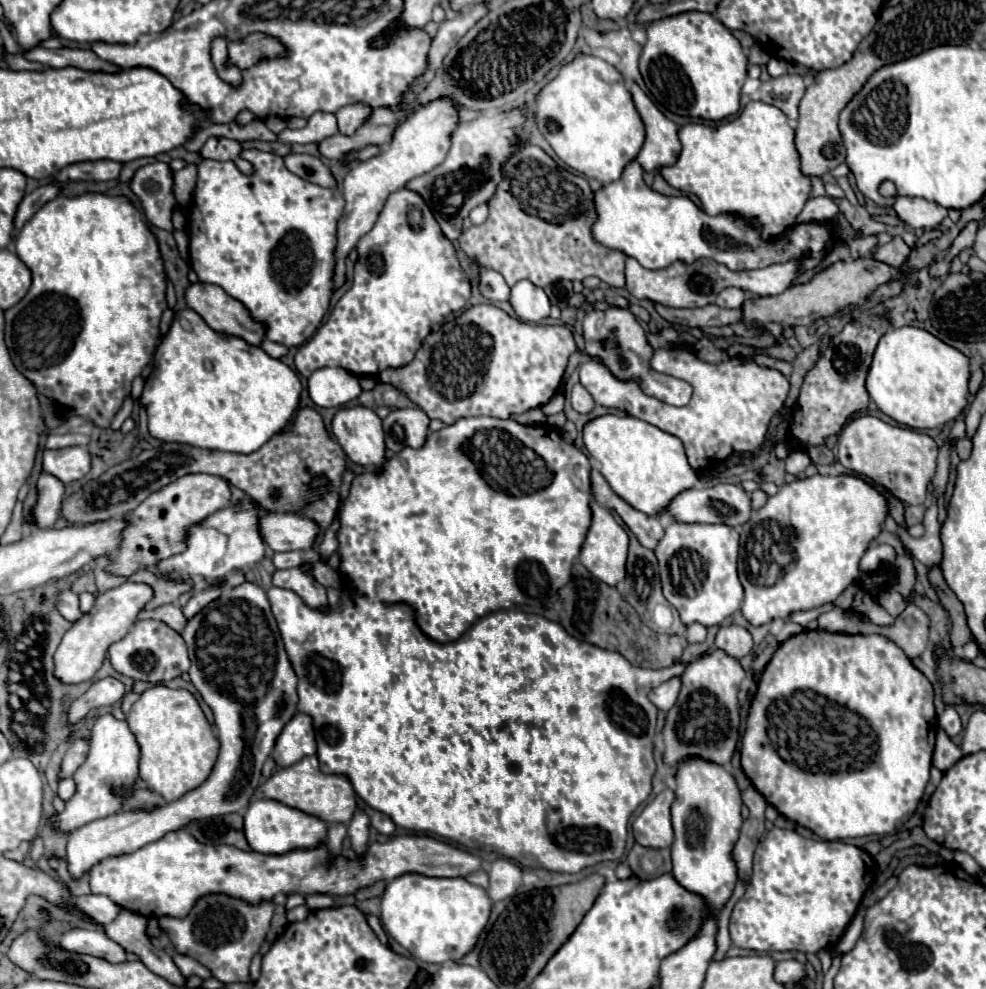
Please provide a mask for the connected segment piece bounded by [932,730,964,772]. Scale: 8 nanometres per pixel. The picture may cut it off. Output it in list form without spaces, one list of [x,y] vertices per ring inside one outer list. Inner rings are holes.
[[[938,730],[936,750],[934,750],[934,760],[932,760],[932,764],[934,764],[940,772],[946,772],[946,770],[952,768],[962,756],[964,756],[964,754],[962,754],[960,746],[956,746],[956,744],[944,734],[944,730]]]

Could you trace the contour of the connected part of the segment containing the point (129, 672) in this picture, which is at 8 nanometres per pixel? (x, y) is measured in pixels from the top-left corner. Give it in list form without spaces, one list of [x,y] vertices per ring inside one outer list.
[[[138,620],[120,642],[114,642],[108,648],[108,660],[116,672],[132,680],[144,680],[152,684],[168,682],[190,668],[186,642],[178,632],[160,620]]]

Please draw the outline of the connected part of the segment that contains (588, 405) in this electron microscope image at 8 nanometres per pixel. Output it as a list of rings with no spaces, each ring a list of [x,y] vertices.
[[[576,384],[572,388],[572,394],[570,394],[570,402],[572,402],[572,408],[580,414],[588,414],[592,408],[594,408],[594,400],[592,396],[588,394],[588,390],[580,384]]]

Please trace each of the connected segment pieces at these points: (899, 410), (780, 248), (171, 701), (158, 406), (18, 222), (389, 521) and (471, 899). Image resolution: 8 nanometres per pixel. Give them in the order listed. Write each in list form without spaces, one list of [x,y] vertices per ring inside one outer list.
[[[914,326],[890,328],[878,342],[866,388],[876,406],[898,424],[930,430],[952,422],[968,404],[968,358]]]
[[[634,160],[626,166],[620,180],[602,186],[596,192],[598,220],[592,226],[594,238],[614,250],[622,250],[626,256],[636,258],[644,268],[660,270],[672,262],[682,260],[692,264],[700,258],[712,258],[730,270],[752,270],[780,262],[796,260],[798,274],[814,270],[828,256],[830,246],[836,242],[834,224],[828,222],[800,222],[780,236],[766,240],[762,238],[756,224],[742,218],[740,214],[718,214],[710,216],[700,210],[688,196],[672,198],[654,192],[642,180],[642,166]]]
[[[164,684],[144,690],[132,704],[126,722],[142,750],[140,778],[166,802],[174,802],[188,790],[194,790],[212,772],[218,756],[218,740],[198,700],[188,690],[172,690]]]
[[[186,308],[186,310],[180,310],[174,316],[174,322],[172,322],[170,332],[162,338],[162,342],[156,348],[154,370],[152,370],[150,378],[146,380],[146,386],[144,386],[144,392],[142,392],[142,404],[148,410],[148,430],[150,430],[150,434],[154,438],[162,440],[162,442],[180,442],[180,444],[190,444],[190,446],[196,446],[196,448],[206,448],[206,450],[220,450],[220,452],[234,452],[234,454],[252,454],[262,444],[266,444],[274,434],[280,434],[280,432],[286,430],[286,426],[290,424],[290,420],[298,412],[300,394],[302,394],[302,384],[300,384],[298,374],[292,368],[288,368],[282,360],[270,358],[262,348],[250,346],[250,344],[246,344],[240,338],[226,336],[226,334],[220,334],[220,332],[212,330],[194,310]]]
[[[46,184],[46,186],[38,186],[34,192],[26,194],[24,200],[20,202],[18,206],[18,212],[16,212],[16,220],[14,220],[14,226],[16,228],[22,228],[38,208],[42,208],[46,202],[50,202],[52,198],[56,198],[60,192],[60,188],[56,184]]]
[[[490,416],[478,418],[460,418],[456,424],[446,426],[438,432],[430,432],[426,444],[418,450],[404,448],[400,454],[390,458],[380,474],[358,474],[350,486],[350,494],[340,508],[340,552],[342,552],[342,576],[348,586],[358,590],[360,594],[378,598],[384,604],[392,602],[408,602],[416,610],[416,620],[420,630],[436,642],[452,642],[464,634],[480,616],[506,610],[512,606],[536,606],[546,600],[548,592],[558,592],[568,584],[572,574],[572,564],[580,554],[580,546],[584,544],[586,532],[592,522],[592,486],[590,486],[590,460],[588,456],[568,444],[562,432],[556,426],[524,426],[516,420],[500,420]]]
[[[404,874],[392,880],[382,896],[382,924],[390,938],[406,948],[414,958],[428,964],[462,960],[474,950],[476,938],[488,924],[494,902],[486,890],[464,878],[426,878]]]

